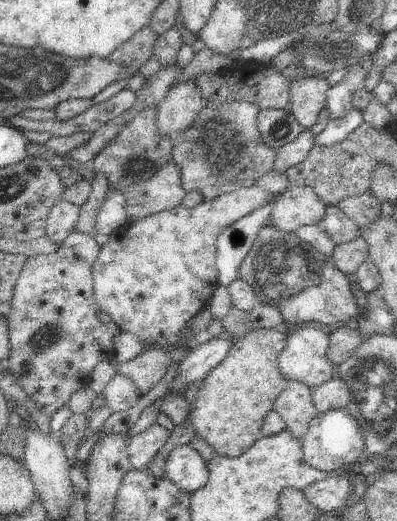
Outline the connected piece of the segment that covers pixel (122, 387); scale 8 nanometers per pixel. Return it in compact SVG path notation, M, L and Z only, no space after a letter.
M117 374L104 388L106 404L111 412L121 412L129 410L138 403L142 396L138 386L125 375Z

